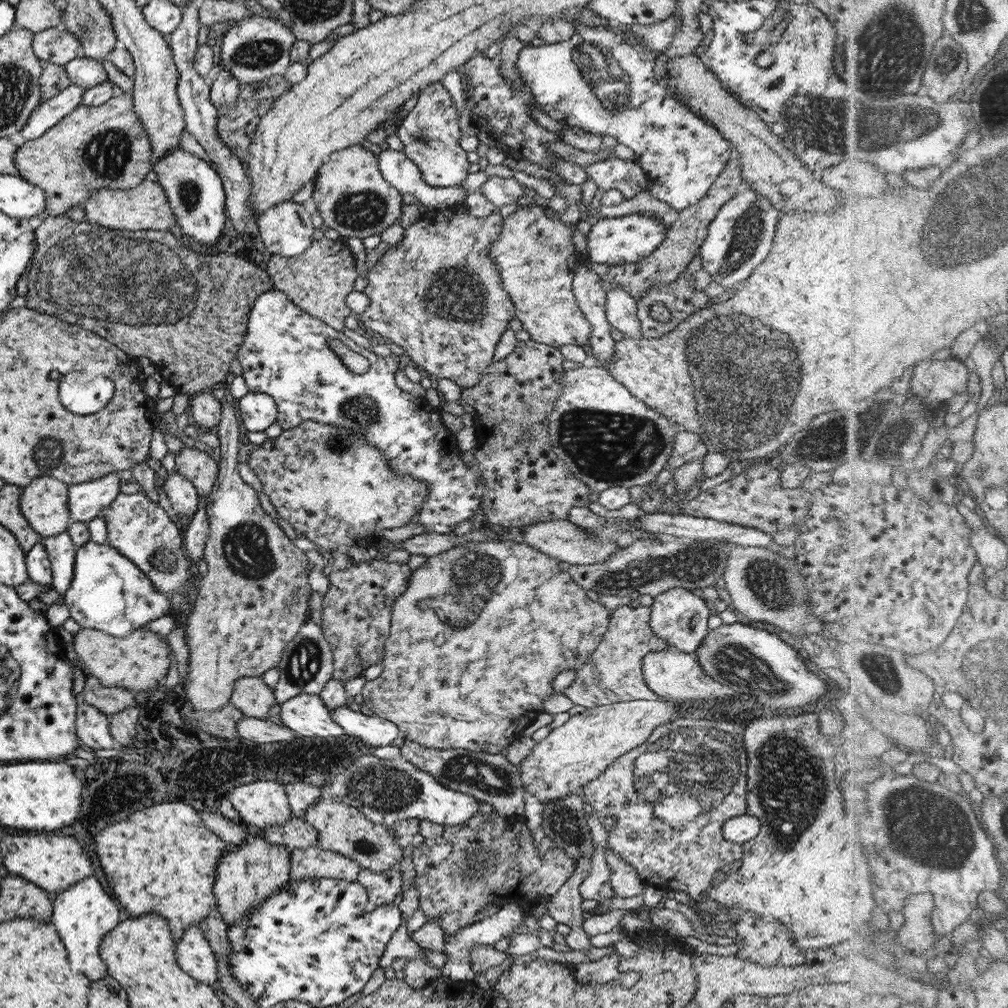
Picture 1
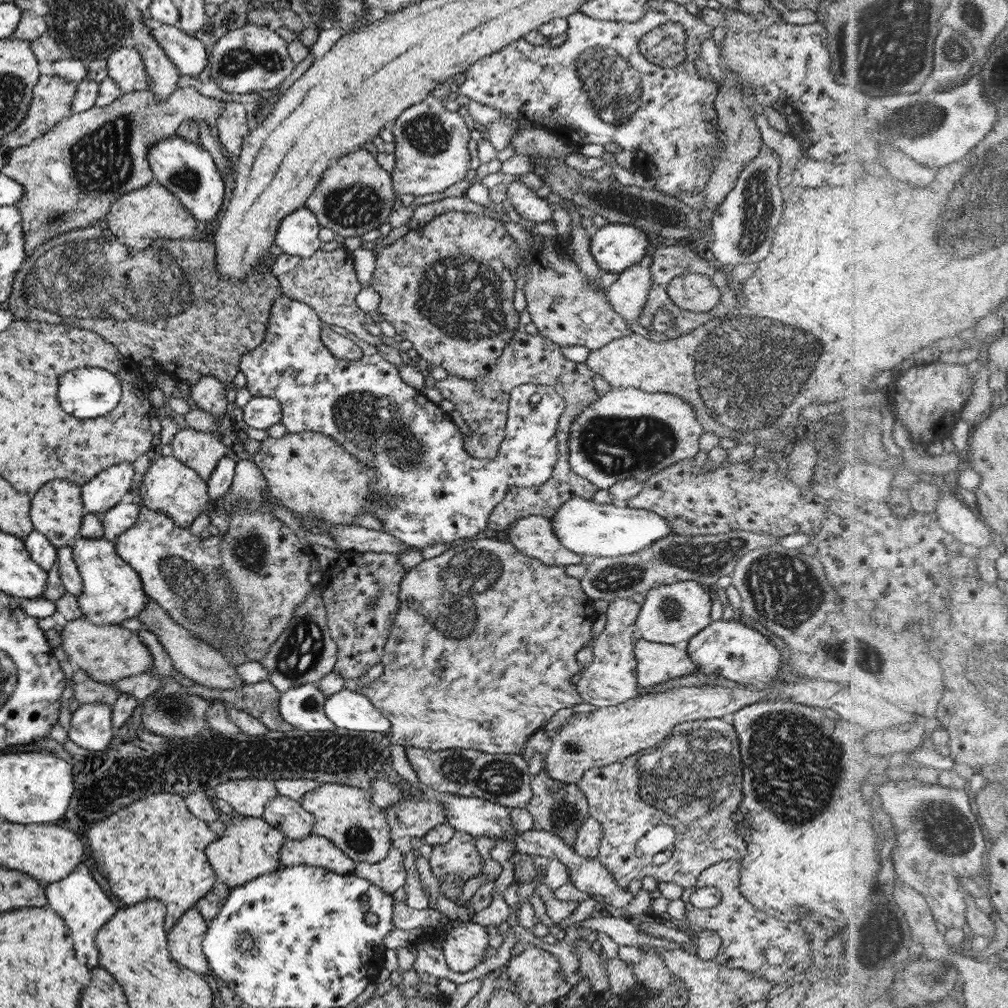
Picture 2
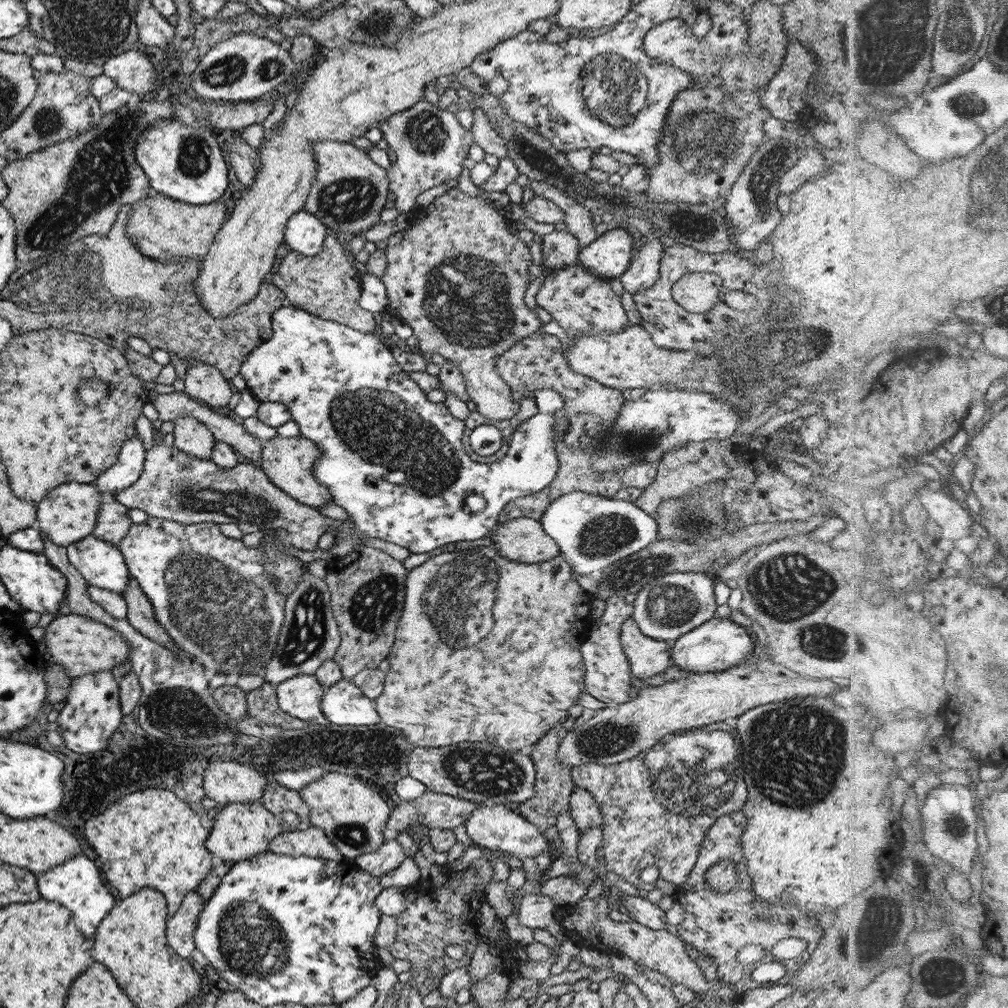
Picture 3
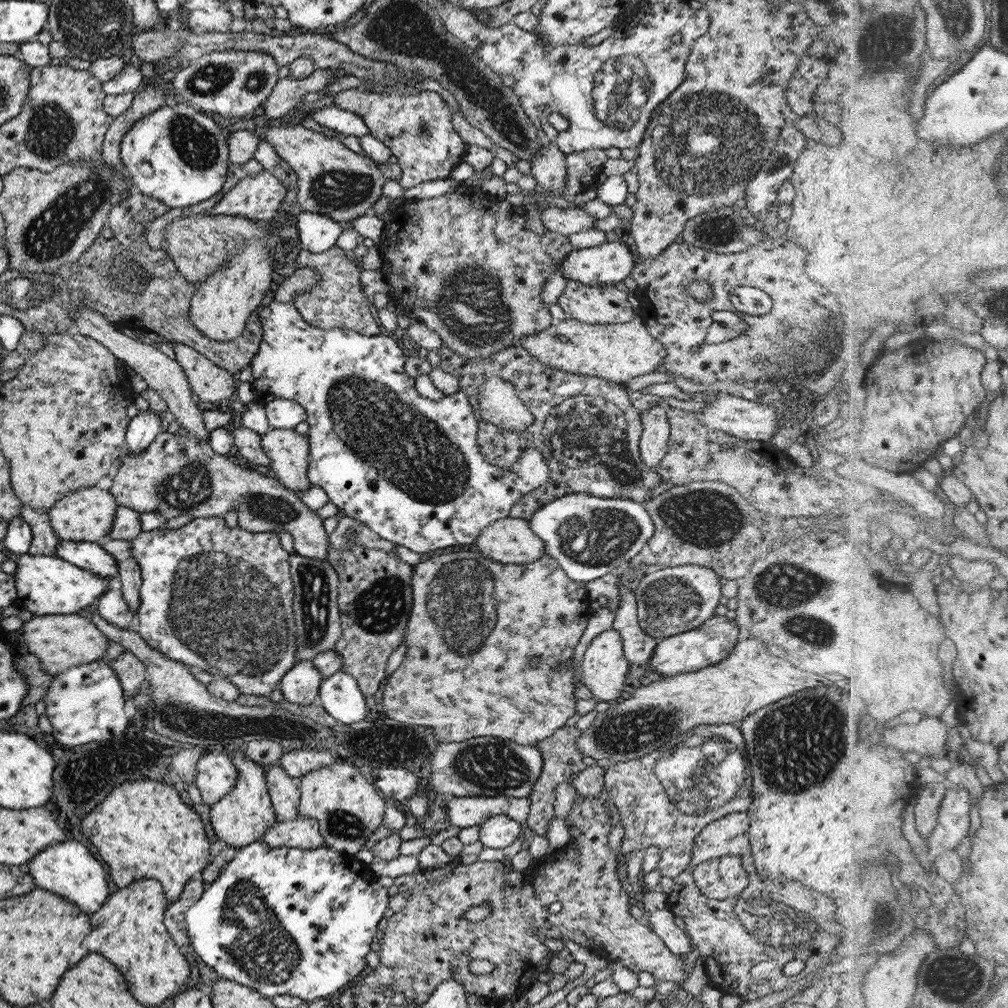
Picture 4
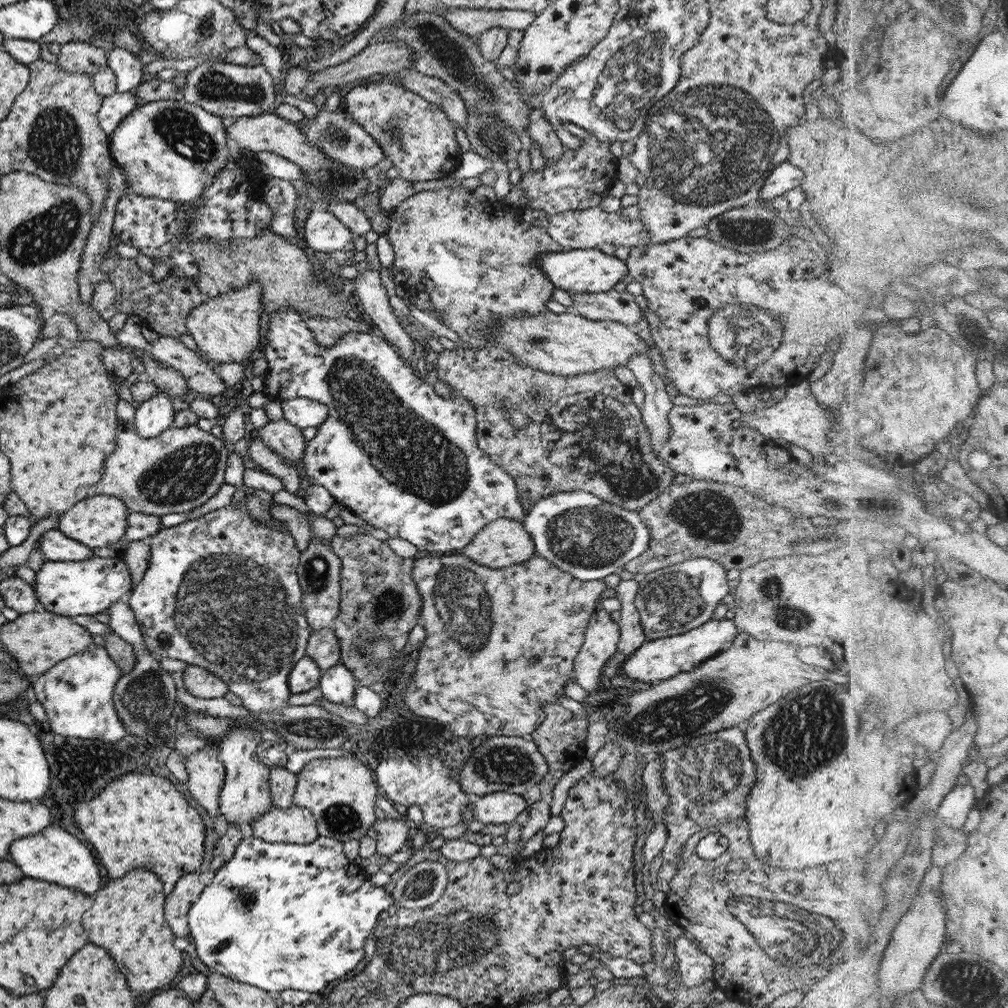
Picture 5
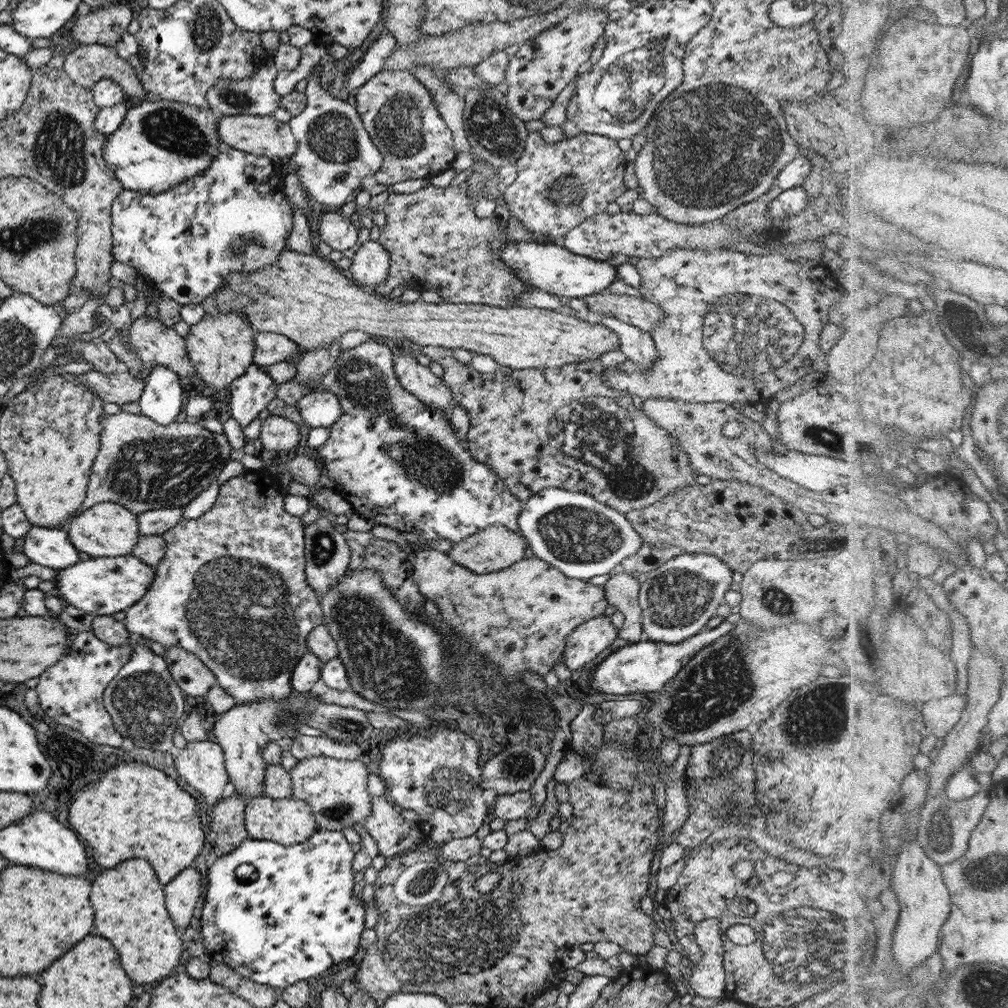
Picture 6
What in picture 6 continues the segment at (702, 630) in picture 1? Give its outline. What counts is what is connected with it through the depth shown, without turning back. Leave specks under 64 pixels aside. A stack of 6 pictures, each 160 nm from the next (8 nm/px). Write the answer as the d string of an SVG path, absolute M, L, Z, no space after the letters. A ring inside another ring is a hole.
M681 553L644 573L645 581L638 590L638 605L641 609L640 627L647 634L647 641L675 644L699 634L705 622L715 615L716 608L726 599L732 583L731 574L732 570L720 558L697 553Z

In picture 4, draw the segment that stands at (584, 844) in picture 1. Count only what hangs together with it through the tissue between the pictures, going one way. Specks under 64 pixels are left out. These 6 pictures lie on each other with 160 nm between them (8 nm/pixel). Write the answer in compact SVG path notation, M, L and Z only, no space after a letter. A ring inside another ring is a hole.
M565 725L555 730L551 736L536 742L534 745L539 749L542 756L542 772L533 783L529 799L529 809L523 824L536 835L544 836L545 829L553 815L554 789L559 782L571 783L578 772L586 768L581 761L582 754L576 747L576 740L581 736L577 728L567 728Z

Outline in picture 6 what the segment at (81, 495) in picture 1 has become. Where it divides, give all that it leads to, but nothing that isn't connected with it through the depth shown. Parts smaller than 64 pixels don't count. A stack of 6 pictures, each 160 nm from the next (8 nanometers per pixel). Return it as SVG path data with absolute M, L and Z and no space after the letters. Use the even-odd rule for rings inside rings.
M155 365L142 379L143 390L136 400L140 414L157 424L166 425L175 421L175 416L183 409L186 396L178 379L172 370Z

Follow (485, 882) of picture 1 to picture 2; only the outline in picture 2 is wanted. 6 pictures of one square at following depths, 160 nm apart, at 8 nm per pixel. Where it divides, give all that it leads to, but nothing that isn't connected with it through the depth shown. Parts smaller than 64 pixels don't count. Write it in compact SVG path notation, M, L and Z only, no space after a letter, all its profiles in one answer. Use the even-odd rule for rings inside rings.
M458 831L447 842L432 845L427 860L433 876L444 885L457 881L461 887L468 878L480 873L480 858L473 837Z

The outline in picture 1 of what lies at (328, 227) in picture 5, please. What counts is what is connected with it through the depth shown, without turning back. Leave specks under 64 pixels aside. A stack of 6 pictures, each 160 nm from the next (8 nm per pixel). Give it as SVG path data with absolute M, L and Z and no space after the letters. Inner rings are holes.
M281 202L256 218L259 240L271 255L298 256L311 245L313 225L301 204Z

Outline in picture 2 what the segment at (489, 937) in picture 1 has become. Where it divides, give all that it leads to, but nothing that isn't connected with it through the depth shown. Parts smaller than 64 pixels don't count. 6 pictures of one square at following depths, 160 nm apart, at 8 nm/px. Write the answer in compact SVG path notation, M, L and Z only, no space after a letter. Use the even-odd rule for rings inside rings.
M451 921L441 927L438 944L441 947L446 965L453 971L462 973L471 970L480 962L480 954L488 945L488 934L485 927L477 923Z

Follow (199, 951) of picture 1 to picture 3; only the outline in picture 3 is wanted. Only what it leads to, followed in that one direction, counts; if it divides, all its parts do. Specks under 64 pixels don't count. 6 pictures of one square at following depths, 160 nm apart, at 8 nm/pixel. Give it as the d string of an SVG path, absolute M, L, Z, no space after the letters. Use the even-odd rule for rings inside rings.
M196 890L187 891L173 916L166 917L165 938L170 950L188 960L194 948L192 934L204 900Z

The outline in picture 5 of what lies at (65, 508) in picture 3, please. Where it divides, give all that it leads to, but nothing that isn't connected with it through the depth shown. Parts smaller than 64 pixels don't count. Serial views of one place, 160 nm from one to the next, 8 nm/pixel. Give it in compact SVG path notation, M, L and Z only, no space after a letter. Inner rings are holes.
M93 494L76 502L69 510L63 512L59 516L56 528L67 538L87 548L101 548L123 540L128 512L124 502L118 498L106 494Z

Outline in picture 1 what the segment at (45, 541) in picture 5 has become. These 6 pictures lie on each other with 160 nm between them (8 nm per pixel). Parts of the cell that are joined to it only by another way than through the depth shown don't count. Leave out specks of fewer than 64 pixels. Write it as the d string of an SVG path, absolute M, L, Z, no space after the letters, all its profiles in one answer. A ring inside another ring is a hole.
M91 541L85 542L75 551L72 579L63 598L69 617L73 618L80 628L100 630L117 638L124 637L132 630L141 629L154 618L162 617L171 607L168 594L159 592L146 574L143 574L130 560L106 543L95 544Z

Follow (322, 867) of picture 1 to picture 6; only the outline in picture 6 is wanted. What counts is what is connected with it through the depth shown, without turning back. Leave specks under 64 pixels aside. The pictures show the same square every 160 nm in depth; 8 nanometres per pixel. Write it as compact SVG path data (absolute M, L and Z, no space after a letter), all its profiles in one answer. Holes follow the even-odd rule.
M263 796L248 800L244 806L244 827L248 838L267 839L282 843L283 846L303 842L317 830L317 824L307 802L291 797L275 800Z

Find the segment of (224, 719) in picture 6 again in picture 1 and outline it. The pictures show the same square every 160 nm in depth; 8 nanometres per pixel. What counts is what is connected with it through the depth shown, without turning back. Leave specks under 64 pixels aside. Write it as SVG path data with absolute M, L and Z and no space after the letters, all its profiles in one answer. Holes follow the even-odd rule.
M248 834L244 843L229 846L228 851L218 858L215 880L212 884L212 893L216 898L214 910L219 912L227 926L234 925L243 915L250 913L264 898L270 897L289 882L290 864L288 853L289 849L284 846L274 845L265 839Z

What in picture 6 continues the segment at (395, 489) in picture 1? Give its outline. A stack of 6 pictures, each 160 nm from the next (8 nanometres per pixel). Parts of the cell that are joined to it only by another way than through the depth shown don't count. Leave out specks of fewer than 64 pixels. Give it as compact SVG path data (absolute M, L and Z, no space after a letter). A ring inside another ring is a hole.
M269 415L261 421L256 440L259 449L285 452L297 446L299 440L298 426L285 417Z

